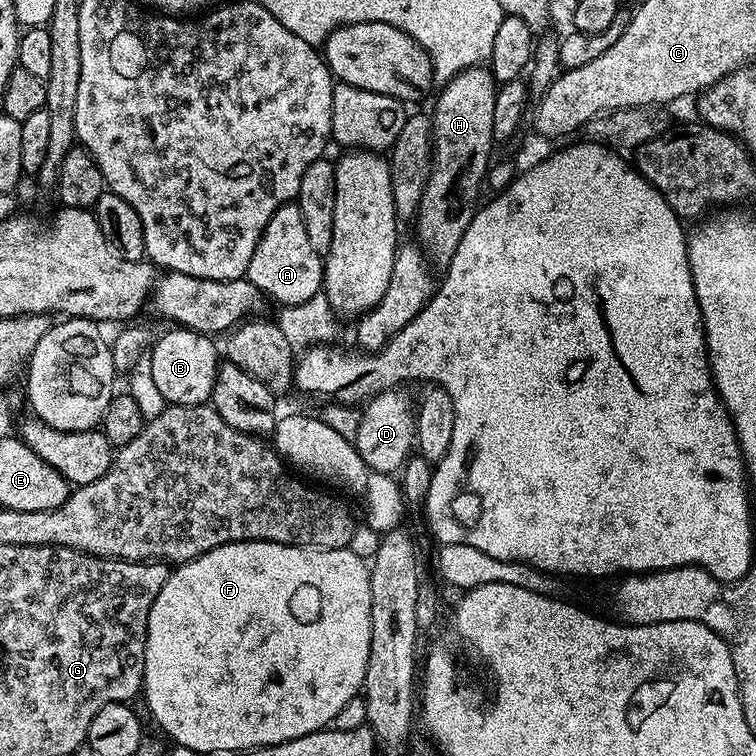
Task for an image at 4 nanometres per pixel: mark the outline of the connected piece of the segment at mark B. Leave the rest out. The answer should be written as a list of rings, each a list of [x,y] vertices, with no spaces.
[[[179,326],[169,327],[157,338],[147,359],[150,362],[150,370],[154,373],[154,383],[157,384],[165,405],[194,406],[211,401],[216,369],[222,363],[218,344],[216,348],[212,340],[215,339],[211,335]]]

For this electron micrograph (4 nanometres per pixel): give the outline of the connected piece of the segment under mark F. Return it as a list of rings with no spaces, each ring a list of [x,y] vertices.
[[[243,540],[237,544],[223,544],[198,558],[173,567],[168,573],[162,590],[158,590],[158,598],[154,598],[154,606],[150,606],[148,633],[146,634],[146,654],[144,655],[144,686],[142,700],[148,703],[148,712],[156,719],[156,724],[181,748],[198,750],[201,754],[208,752],[236,752],[242,754],[248,748],[270,746],[274,742],[290,742],[290,738],[302,738],[302,734],[310,734],[319,728],[331,725],[334,714],[350,702],[350,698],[361,695],[366,678],[366,662],[370,662],[370,568],[365,557],[354,554],[351,547],[347,548],[295,548],[293,544],[271,544],[261,540]]]

